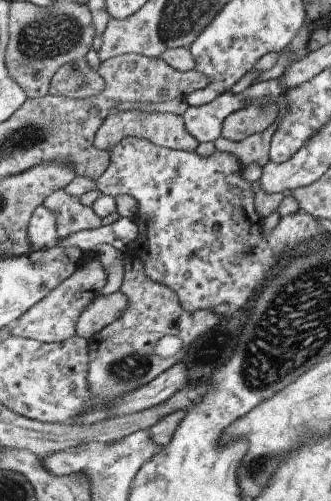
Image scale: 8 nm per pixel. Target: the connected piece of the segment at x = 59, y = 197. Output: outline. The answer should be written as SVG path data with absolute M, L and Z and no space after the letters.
M65 188L52 192L43 205L55 215L56 235L61 240L71 238L82 230L93 230L102 226L102 219L91 207L81 205L77 197L66 193Z

